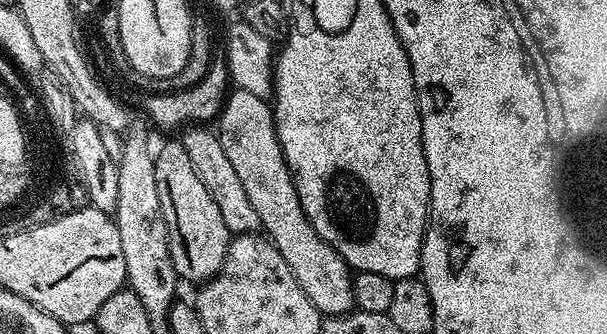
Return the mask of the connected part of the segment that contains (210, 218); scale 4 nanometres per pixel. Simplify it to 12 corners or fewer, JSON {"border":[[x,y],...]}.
{"border":[[183,142],[155,152],[170,261],[203,284],[228,226]]}

